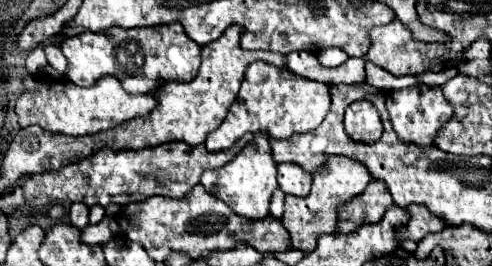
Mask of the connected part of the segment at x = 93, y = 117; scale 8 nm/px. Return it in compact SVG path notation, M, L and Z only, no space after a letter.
M102 77L96 81L94 87L76 87L70 81L58 81L48 87L42 87L38 91L22 93L16 101L16 115L18 115L18 125L30 127L30 125L40 125L42 129L50 133L64 133L64 135L90 135L98 133L104 129L112 129L128 119L148 115L152 107L156 105L156 91L150 91L146 95L128 95L120 81L114 77Z

